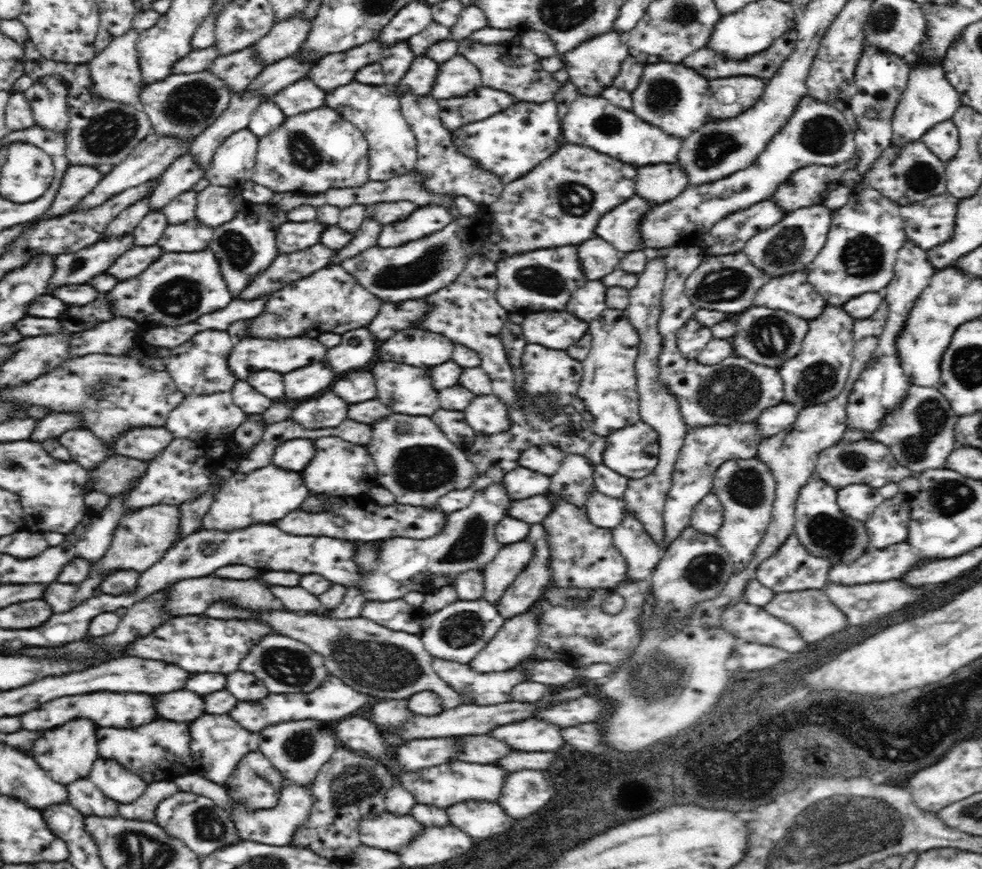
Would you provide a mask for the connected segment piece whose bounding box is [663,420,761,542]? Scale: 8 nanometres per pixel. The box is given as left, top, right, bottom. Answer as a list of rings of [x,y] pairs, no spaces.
[[[757,420],[754,422],[738,422],[732,426],[712,426],[702,427],[700,430],[689,430],[686,433],[684,446],[678,455],[678,462],[674,463],[674,472],[672,474],[673,482],[670,490],[667,492],[667,497],[664,504],[665,529],[666,536],[669,542],[675,537],[680,536],[682,529],[691,526],[691,516],[694,512],[694,507],[701,502],[711,492],[713,478],[716,469],[727,460],[744,460],[757,456],[757,448],[759,440],[759,430],[757,430]]]

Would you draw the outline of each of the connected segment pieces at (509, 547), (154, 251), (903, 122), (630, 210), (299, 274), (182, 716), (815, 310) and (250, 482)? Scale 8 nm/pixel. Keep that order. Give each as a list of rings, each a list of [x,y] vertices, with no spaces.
[[[530,539],[503,545],[496,558],[488,562],[488,566],[482,572],[483,600],[495,605],[504,596],[506,589],[514,583],[516,576],[528,566],[532,556],[534,556],[534,544]]]
[[[136,245],[122,256],[119,256],[112,263],[112,266],[106,270],[106,273],[117,278],[118,282],[134,278],[134,276],[144,272],[162,254],[164,254],[164,251],[157,245]]]
[[[941,63],[912,66],[906,90],[903,92],[891,119],[893,131],[891,145],[895,148],[895,154],[900,154],[910,143],[921,141],[925,133],[929,132],[936,124],[952,120],[954,114],[962,106],[961,96],[946,78]]]
[[[635,194],[626,200],[626,204],[620,204],[614,210],[610,210],[600,217],[596,225],[596,236],[608,240],[610,244],[614,244],[614,248],[618,248],[622,252],[639,250],[640,244],[637,239],[634,244],[636,226],[643,214],[647,213],[651,207],[651,203],[644,202]]]
[[[316,244],[314,248],[308,248],[306,252],[296,252],[290,255],[278,255],[272,264],[260,274],[250,278],[246,289],[242,290],[238,298],[242,300],[254,300],[264,294],[272,294],[286,284],[299,278],[306,278],[312,272],[331,264],[332,250],[324,248],[322,244]]]
[[[176,690],[168,694],[156,694],[154,696],[154,708],[156,712],[166,720],[182,720],[190,722],[204,714],[204,702],[202,696],[188,692],[188,690]]]
[[[792,272],[790,276],[778,276],[778,280],[770,280],[756,294],[754,304],[775,311],[786,310],[808,321],[820,316],[824,310],[822,296],[812,288],[804,272]]]
[[[265,466],[247,473],[234,473],[215,493],[210,510],[202,517],[199,530],[240,531],[245,527],[274,524],[296,510],[310,492],[302,484],[298,472],[288,472],[276,466]]]

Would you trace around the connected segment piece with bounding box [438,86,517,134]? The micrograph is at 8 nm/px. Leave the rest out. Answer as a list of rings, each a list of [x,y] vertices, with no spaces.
[[[482,86],[461,97],[438,100],[439,121],[452,134],[460,127],[490,119],[516,101],[506,92]]]

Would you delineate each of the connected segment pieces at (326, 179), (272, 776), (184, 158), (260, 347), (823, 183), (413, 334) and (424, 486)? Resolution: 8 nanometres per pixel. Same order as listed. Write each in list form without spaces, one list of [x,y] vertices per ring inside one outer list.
[[[322,106],[288,118],[277,130],[259,139],[257,159],[251,180],[272,192],[314,194],[332,188],[356,188],[369,182],[369,142],[352,122],[345,120],[337,109]]]
[[[259,750],[242,760],[242,768],[222,784],[233,798],[240,798],[250,809],[274,808],[283,786],[282,773]]]
[[[190,153],[179,156],[161,175],[160,186],[150,195],[150,210],[163,209],[170,200],[189,191],[200,179],[205,178],[205,172]]]
[[[244,338],[236,340],[234,348],[227,360],[230,372],[237,380],[245,380],[256,370],[276,370],[276,372],[286,374],[290,370],[296,370],[300,366],[320,362],[326,354],[326,346],[320,344],[318,340],[310,338],[288,338],[288,340],[258,340],[258,338]]]
[[[813,164],[800,168],[790,176],[788,182],[780,184],[772,200],[786,212],[798,208],[822,204],[827,194],[848,180],[844,166]]]
[[[408,328],[406,332],[394,334],[380,346],[380,358],[418,368],[432,368],[451,359],[454,345],[446,336],[420,328]]]
[[[392,414],[392,416],[388,416],[388,418],[378,420],[378,422],[372,426],[372,440],[370,440],[368,448],[370,448],[372,456],[374,456],[376,468],[380,470],[380,472],[378,472],[378,482],[380,482],[384,488],[388,488],[388,490],[390,490],[390,492],[396,496],[396,502],[401,505],[430,507],[432,504],[436,504],[437,500],[446,493],[453,490],[462,490],[470,487],[474,482],[474,477],[477,475],[474,463],[470,462],[470,459],[468,459],[468,455],[465,453],[465,451],[463,451],[457,444],[450,442],[450,440],[447,439],[447,436],[442,434],[440,427],[435,422],[432,422],[428,416],[398,416],[398,414]]]

